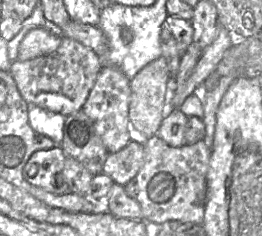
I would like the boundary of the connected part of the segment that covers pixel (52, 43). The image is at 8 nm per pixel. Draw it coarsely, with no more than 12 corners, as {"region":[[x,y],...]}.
{"region":[[50,27],[29,30],[18,48],[25,61],[55,51],[62,36]]}

